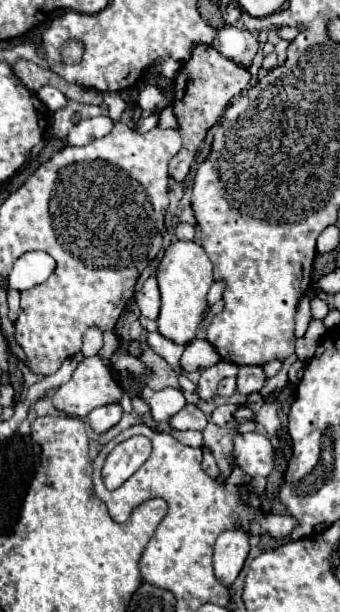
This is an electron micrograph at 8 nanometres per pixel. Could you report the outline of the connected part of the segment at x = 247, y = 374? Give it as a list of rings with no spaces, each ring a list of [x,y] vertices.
[[[242,366],[238,372],[238,392],[240,394],[250,394],[262,390],[266,384],[264,372],[260,366]]]

